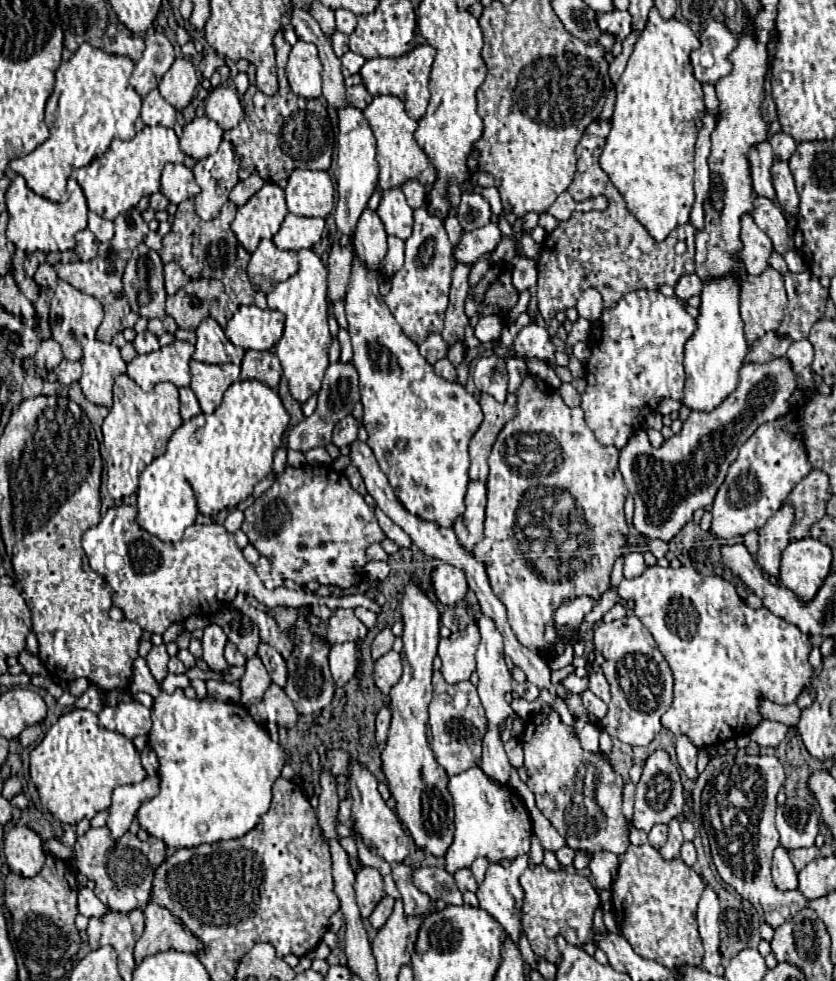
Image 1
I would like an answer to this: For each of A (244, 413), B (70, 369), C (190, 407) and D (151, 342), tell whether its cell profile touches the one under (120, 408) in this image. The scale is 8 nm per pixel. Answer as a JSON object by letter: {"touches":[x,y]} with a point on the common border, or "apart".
{"A":{"touches":[158,456]},"B":"apart","C":{"touches":[179,406]},"D":"apart"}

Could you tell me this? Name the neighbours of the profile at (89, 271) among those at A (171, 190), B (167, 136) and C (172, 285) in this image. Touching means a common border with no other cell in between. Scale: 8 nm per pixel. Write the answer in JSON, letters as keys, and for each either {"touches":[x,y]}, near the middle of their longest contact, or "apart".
{"A":"apart","B":{"touches":[122,212]},"C":"apart"}

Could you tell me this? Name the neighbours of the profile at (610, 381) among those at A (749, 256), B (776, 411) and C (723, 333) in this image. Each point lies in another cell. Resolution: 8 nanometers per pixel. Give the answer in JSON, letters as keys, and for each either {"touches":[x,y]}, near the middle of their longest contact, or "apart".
{"A":"apart","B":{"touches":[628,440]},"C":{"touches":[684,356]}}

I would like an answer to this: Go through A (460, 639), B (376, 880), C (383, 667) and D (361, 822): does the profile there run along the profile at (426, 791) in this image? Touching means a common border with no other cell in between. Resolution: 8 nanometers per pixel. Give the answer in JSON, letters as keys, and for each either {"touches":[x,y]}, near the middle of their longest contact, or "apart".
{"A":{"touches":[437,646]},"B":"apart","C":{"touches":[399,677]},"D":{"touches":[404,826]}}

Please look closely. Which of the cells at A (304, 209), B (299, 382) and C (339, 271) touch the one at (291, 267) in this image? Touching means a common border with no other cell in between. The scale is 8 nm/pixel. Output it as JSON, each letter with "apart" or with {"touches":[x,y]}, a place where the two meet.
{"A":"apart","B":{"touches":[289,277]},"C":"apart"}

